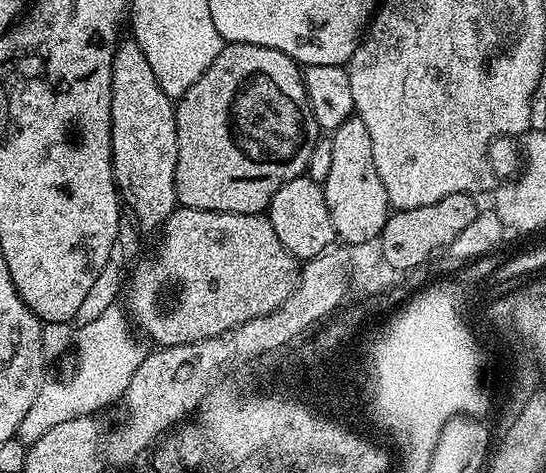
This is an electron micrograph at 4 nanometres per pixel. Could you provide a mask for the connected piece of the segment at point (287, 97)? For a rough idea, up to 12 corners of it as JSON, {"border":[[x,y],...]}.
{"border":[[227,43],[176,104],[181,207],[257,216],[320,129],[298,61]]}

